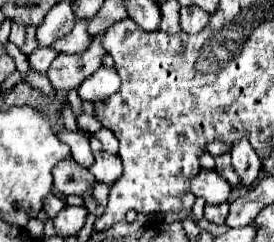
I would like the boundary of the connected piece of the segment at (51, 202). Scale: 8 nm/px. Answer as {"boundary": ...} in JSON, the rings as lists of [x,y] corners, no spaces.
{"boundary":[[[49,194],[45,198],[45,202],[43,202],[43,210],[47,212],[49,218],[55,218],[63,210],[63,206],[65,206],[65,202],[59,196],[55,196],[55,194]]]}

